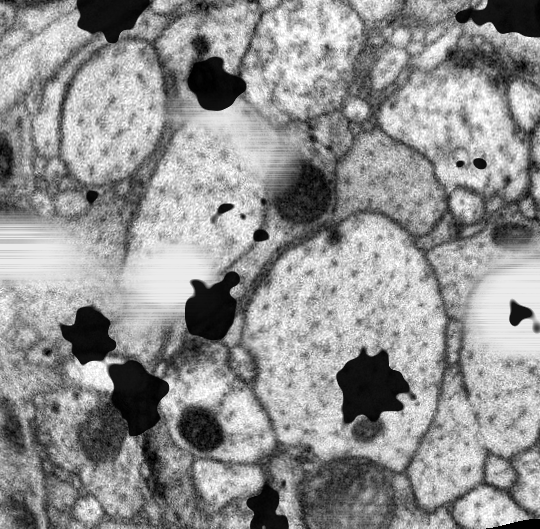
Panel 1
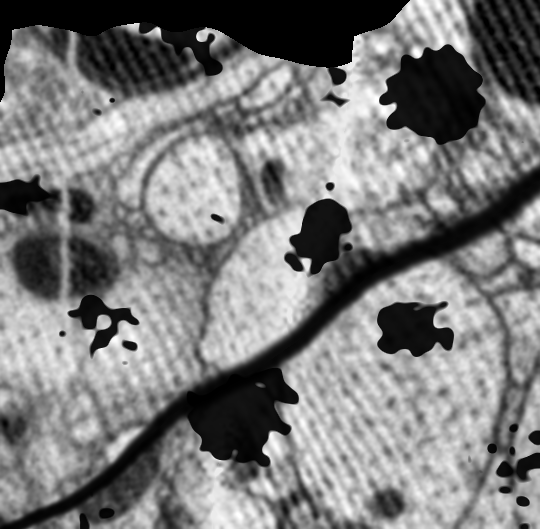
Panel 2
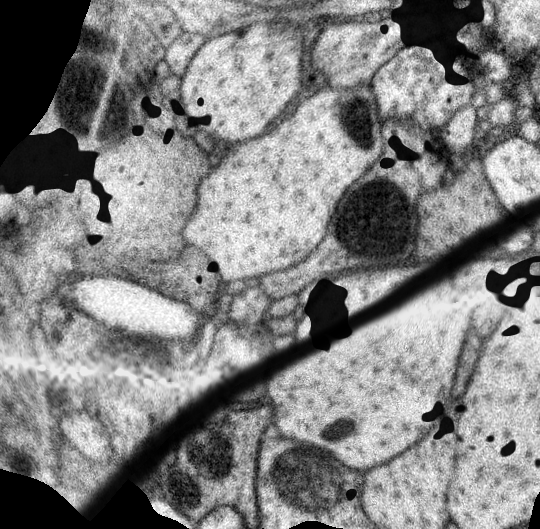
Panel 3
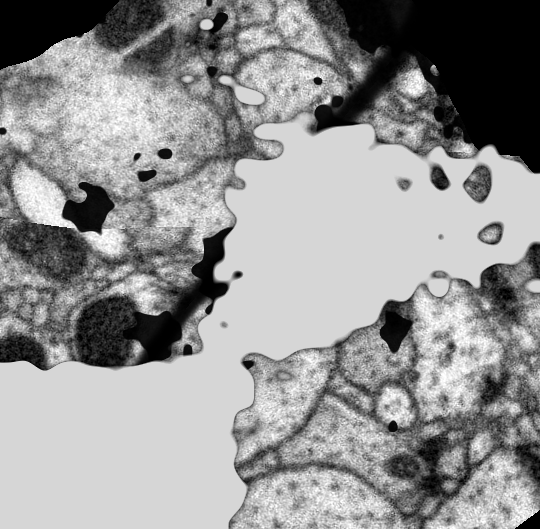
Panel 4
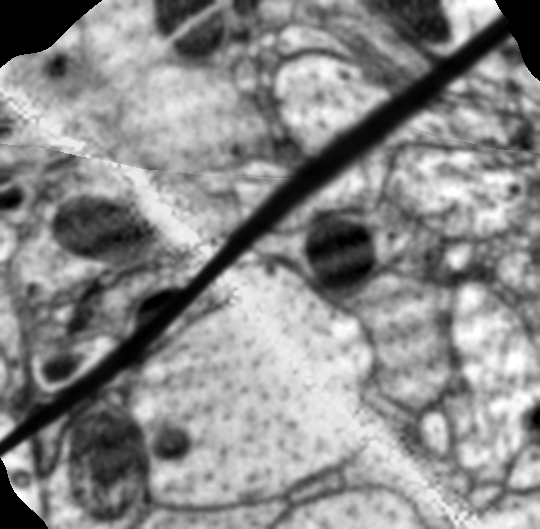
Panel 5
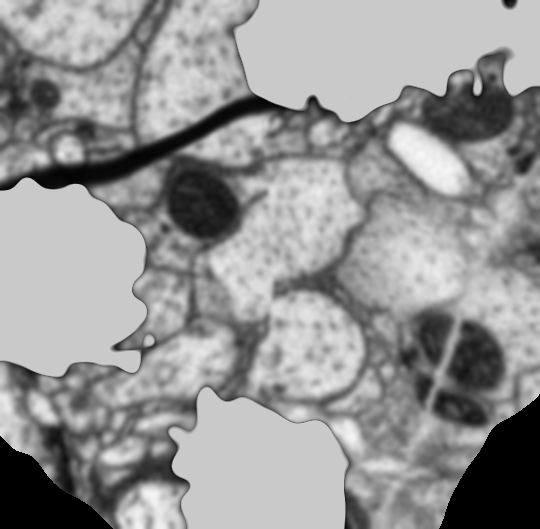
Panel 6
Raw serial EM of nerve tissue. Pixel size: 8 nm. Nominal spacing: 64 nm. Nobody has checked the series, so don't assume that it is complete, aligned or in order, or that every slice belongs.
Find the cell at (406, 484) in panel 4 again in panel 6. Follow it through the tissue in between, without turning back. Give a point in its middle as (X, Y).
(103, 95)

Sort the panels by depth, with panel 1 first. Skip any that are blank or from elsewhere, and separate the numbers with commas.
1, 2, 5, 6, 3, 4

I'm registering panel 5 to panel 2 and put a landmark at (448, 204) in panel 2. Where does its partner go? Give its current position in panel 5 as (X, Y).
(460, 267)

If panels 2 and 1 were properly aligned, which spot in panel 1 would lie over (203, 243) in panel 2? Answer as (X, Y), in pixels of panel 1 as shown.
(124, 169)

